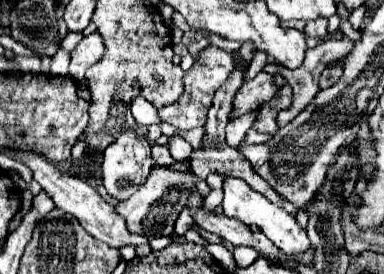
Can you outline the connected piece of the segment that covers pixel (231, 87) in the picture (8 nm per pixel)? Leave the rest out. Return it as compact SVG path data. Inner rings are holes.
M234 68L232 76L228 76L228 80L216 90L214 104L212 104L212 108L210 108L210 112L208 112L208 120L206 120L206 124L204 124L204 130L206 130L206 132L204 132L204 138L202 138L202 146L200 146L198 150L192 150L190 156L188 156L190 168L192 168L192 172L194 172L198 178L202 178L202 180L204 180L210 172L218 172L218 174L222 174L222 176L230 174L230 176L242 178L252 190L264 194L270 202L282 206L282 208L288 210L290 214L296 214L296 212L298 212L296 206L290 204L288 200L282 200L282 198L266 184L266 180L262 180L262 178L252 170L252 166L246 164L244 156L240 156L238 150L230 148L230 146L224 142L224 128L226 128L226 124L228 124L228 112L232 110L232 100L234 100L234 96L236 96L236 92L238 92L240 86L242 86L242 68Z

